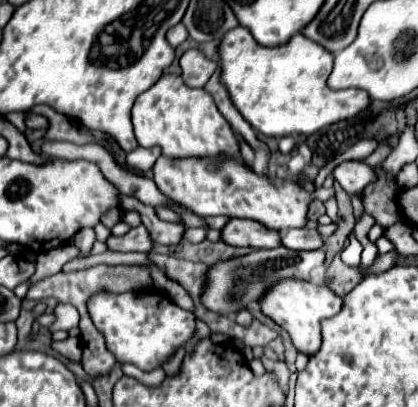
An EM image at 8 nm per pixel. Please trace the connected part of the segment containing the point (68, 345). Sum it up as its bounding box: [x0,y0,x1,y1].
[52,337,81,361]

